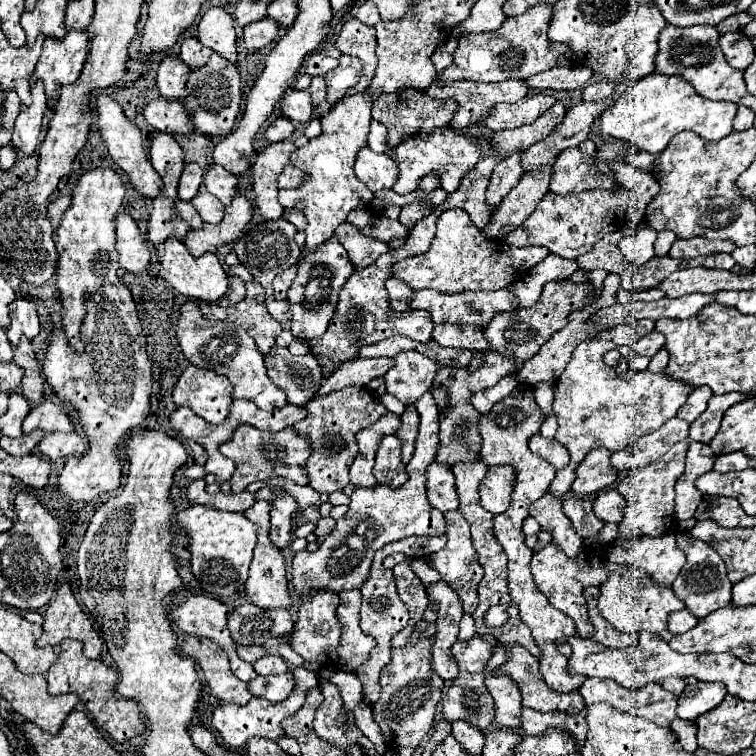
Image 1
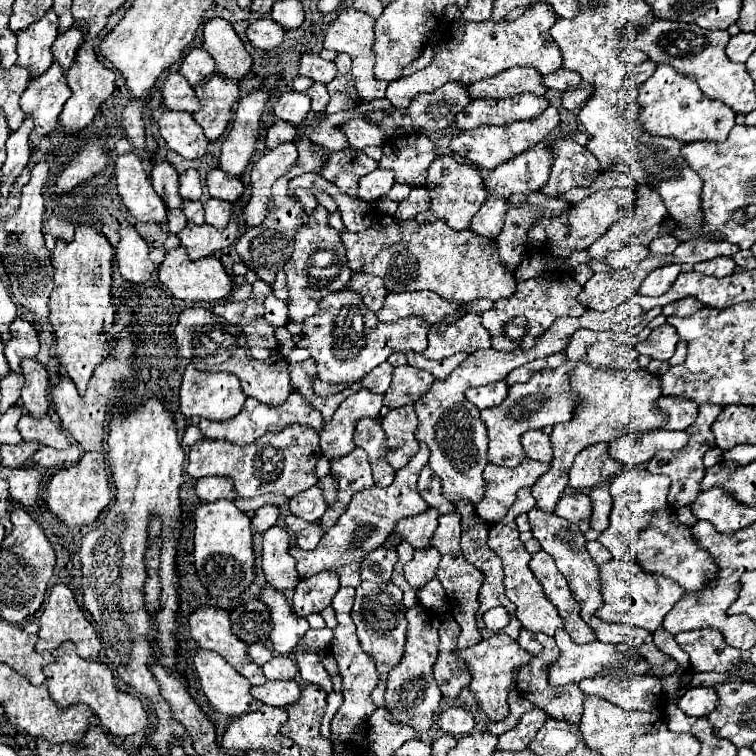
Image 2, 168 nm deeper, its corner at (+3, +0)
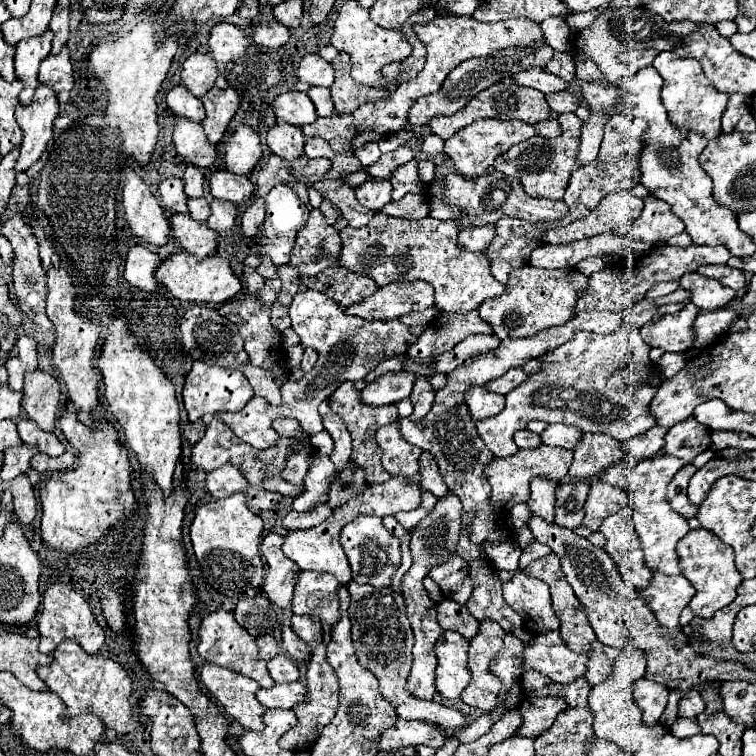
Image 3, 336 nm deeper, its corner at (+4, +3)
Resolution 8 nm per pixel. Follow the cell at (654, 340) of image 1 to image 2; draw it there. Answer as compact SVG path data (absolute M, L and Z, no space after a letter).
M666 322L666 324L654 328L652 334L644 342L638 342L638 352L648 354L654 360L670 360L674 356L678 340L680 340L680 336L678 336L676 328Z

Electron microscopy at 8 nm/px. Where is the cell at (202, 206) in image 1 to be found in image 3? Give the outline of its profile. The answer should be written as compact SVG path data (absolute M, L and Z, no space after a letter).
M213 199L211 201L211 215L207 219L207 225L209 225L209 229L213 229L213 231L223 235L233 227L235 215L237 215L237 209L235 209L233 203L227 203L227 201L221 201L221 199Z

